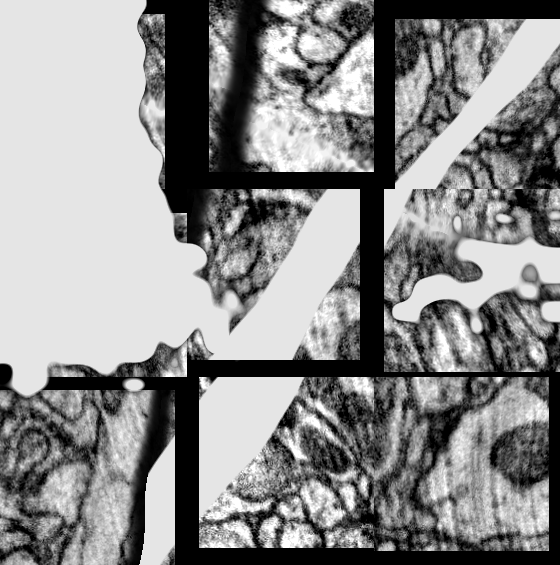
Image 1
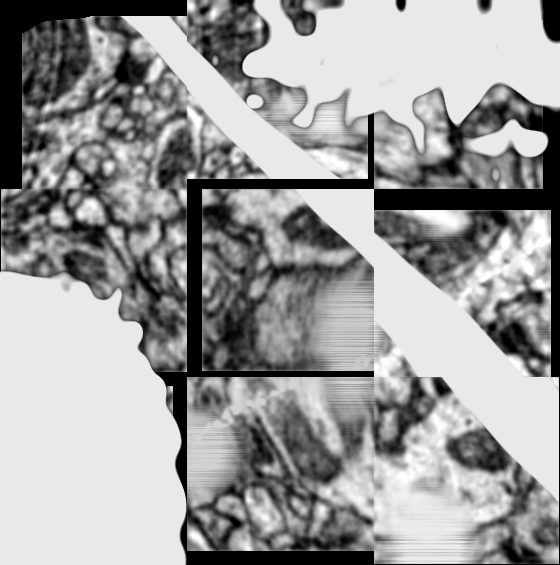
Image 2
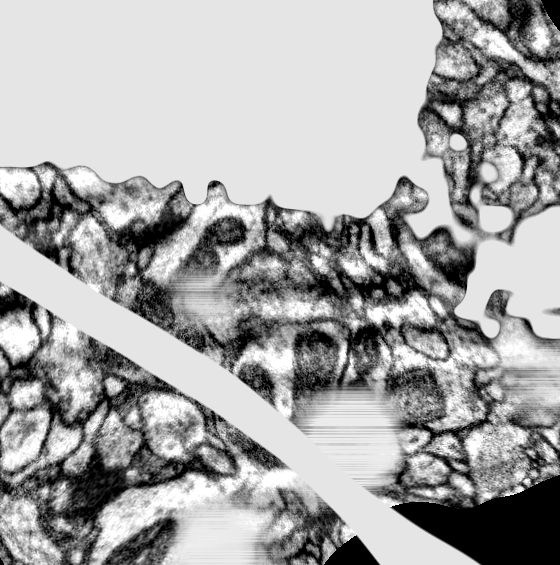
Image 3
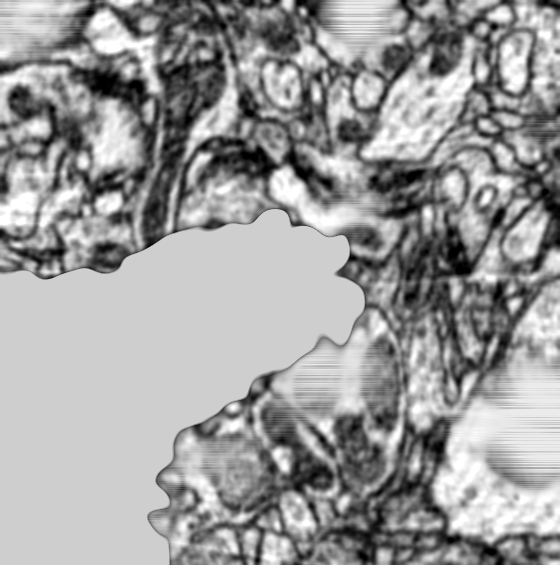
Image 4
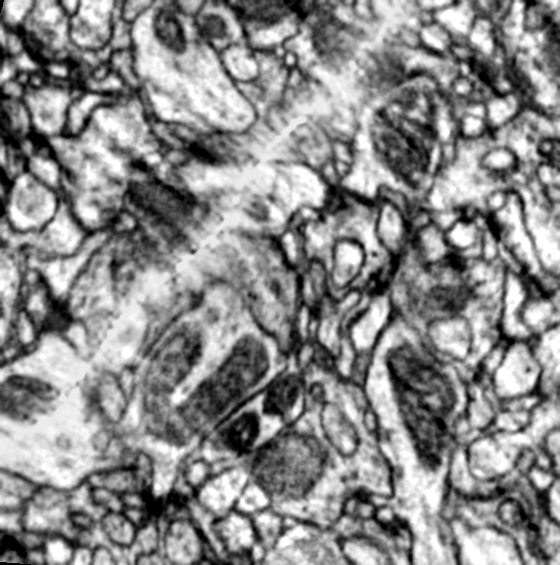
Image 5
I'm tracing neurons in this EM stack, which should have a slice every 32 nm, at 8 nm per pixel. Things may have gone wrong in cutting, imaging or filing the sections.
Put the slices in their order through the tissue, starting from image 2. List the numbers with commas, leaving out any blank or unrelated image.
2, 3, 5, 1, 4

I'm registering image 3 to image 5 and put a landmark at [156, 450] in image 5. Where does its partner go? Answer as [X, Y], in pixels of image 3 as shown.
[287, 479]

